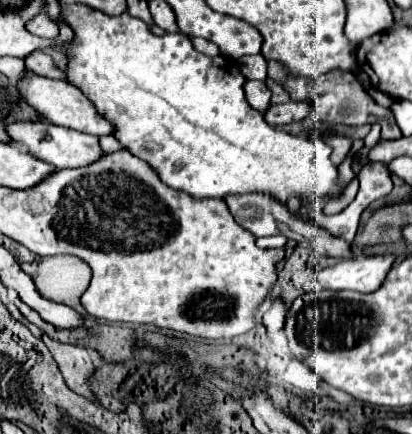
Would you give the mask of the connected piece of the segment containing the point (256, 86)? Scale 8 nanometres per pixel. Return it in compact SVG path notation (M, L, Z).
M245 81L243 89L245 89L247 103L253 109L259 109L263 113L269 105L269 99L271 99L271 91L267 89L267 85L263 81Z

